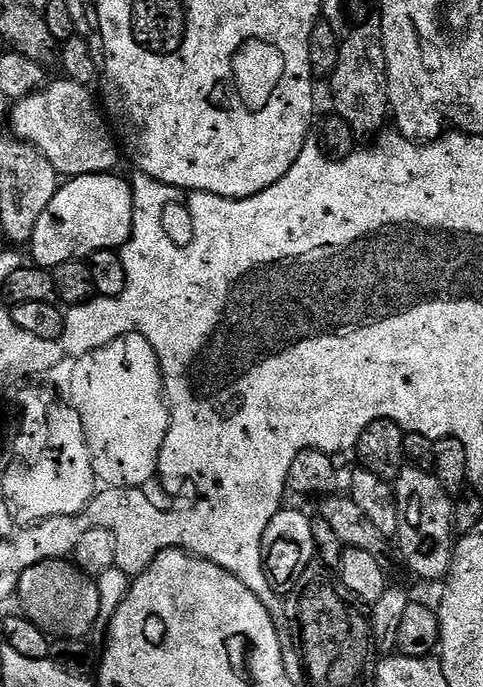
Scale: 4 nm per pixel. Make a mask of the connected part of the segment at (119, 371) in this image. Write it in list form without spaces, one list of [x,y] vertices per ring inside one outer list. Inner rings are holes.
[[[127,332],[122,337],[116,337],[108,345],[99,348],[98,354],[80,360],[72,374],[72,389],[66,396],[84,423],[89,465],[105,489],[144,486],[147,480],[158,476],[160,451],[166,442],[170,414],[164,394],[164,378],[160,375],[160,363],[155,350],[141,332]]]

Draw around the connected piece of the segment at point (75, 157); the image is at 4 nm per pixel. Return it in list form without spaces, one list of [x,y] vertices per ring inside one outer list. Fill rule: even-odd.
[[[60,78],[51,84],[52,81],[39,92],[15,101],[14,108],[16,109],[12,112],[11,131],[26,143],[33,144],[52,163],[54,170],[61,177],[71,178],[89,176],[99,172],[112,172],[115,164],[119,162],[120,156],[122,160],[122,152],[105,113],[98,107],[97,101],[96,104],[92,101],[92,96],[88,93],[89,89],[85,85],[76,84],[75,81],[67,78]]]

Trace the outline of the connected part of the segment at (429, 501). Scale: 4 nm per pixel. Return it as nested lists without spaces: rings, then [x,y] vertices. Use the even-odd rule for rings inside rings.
[[[406,466],[394,481],[397,512],[400,515],[398,545],[404,560],[424,580],[443,581],[454,555],[454,500],[431,471]]]

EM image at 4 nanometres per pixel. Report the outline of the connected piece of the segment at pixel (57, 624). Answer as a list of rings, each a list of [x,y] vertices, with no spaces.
[[[66,558],[43,560],[20,573],[17,598],[19,609],[28,620],[50,636],[61,639],[85,639],[91,633],[100,610],[95,581]]]

